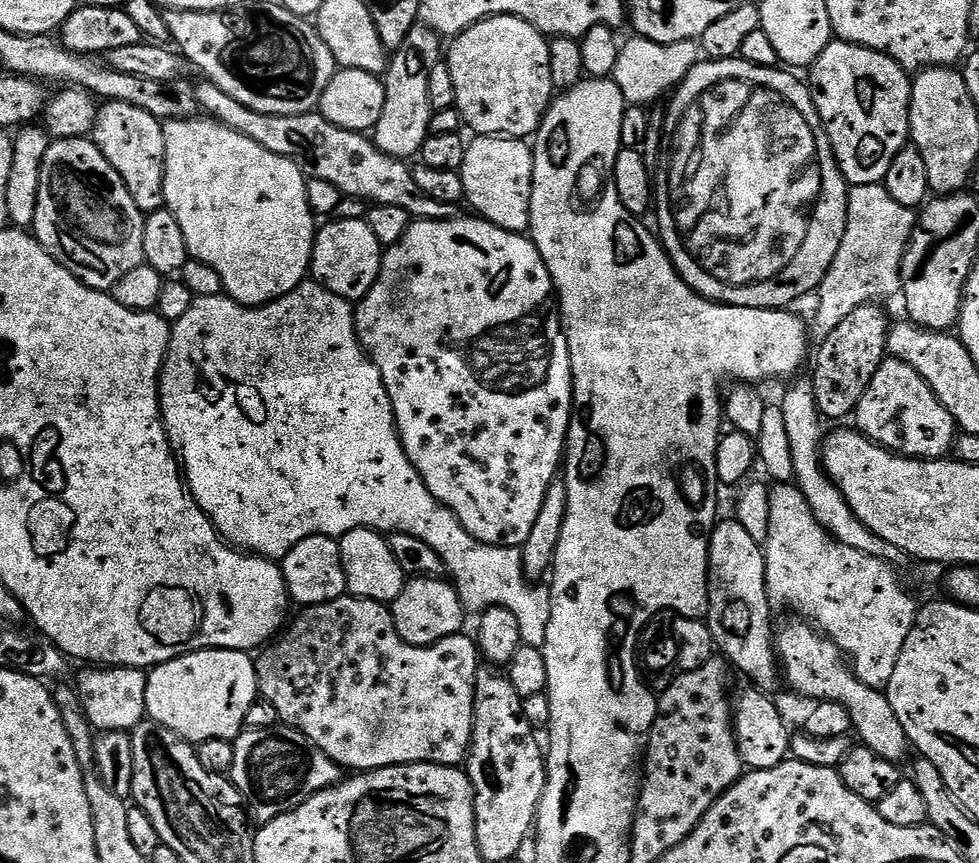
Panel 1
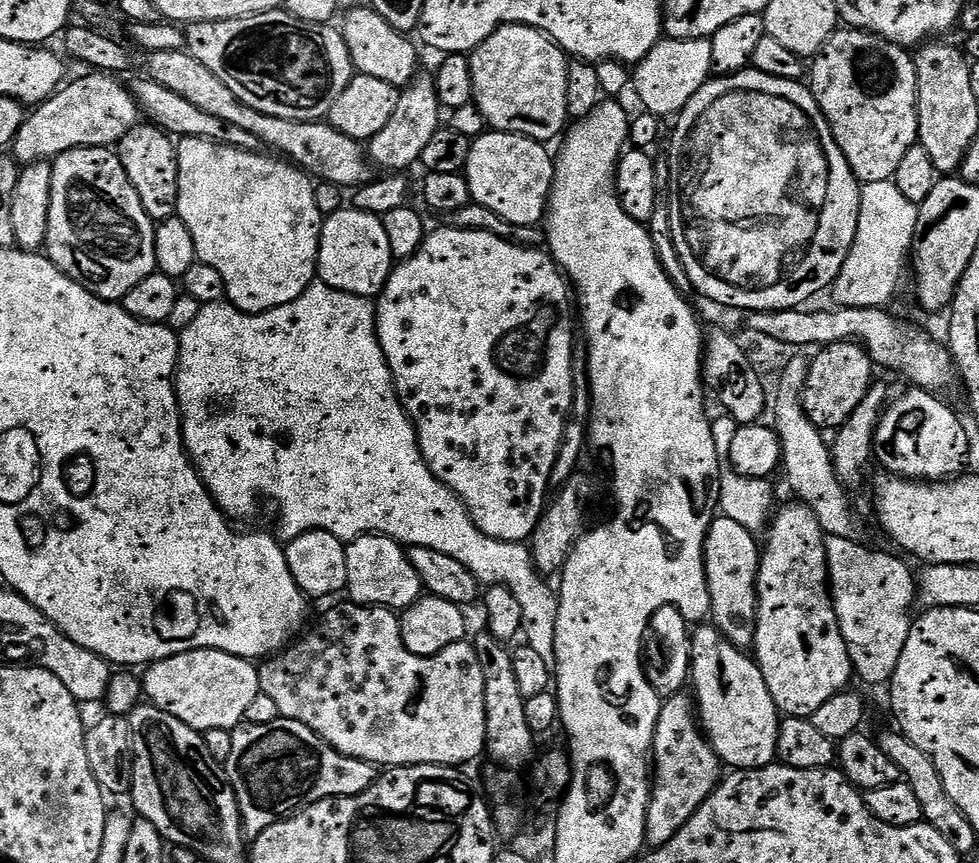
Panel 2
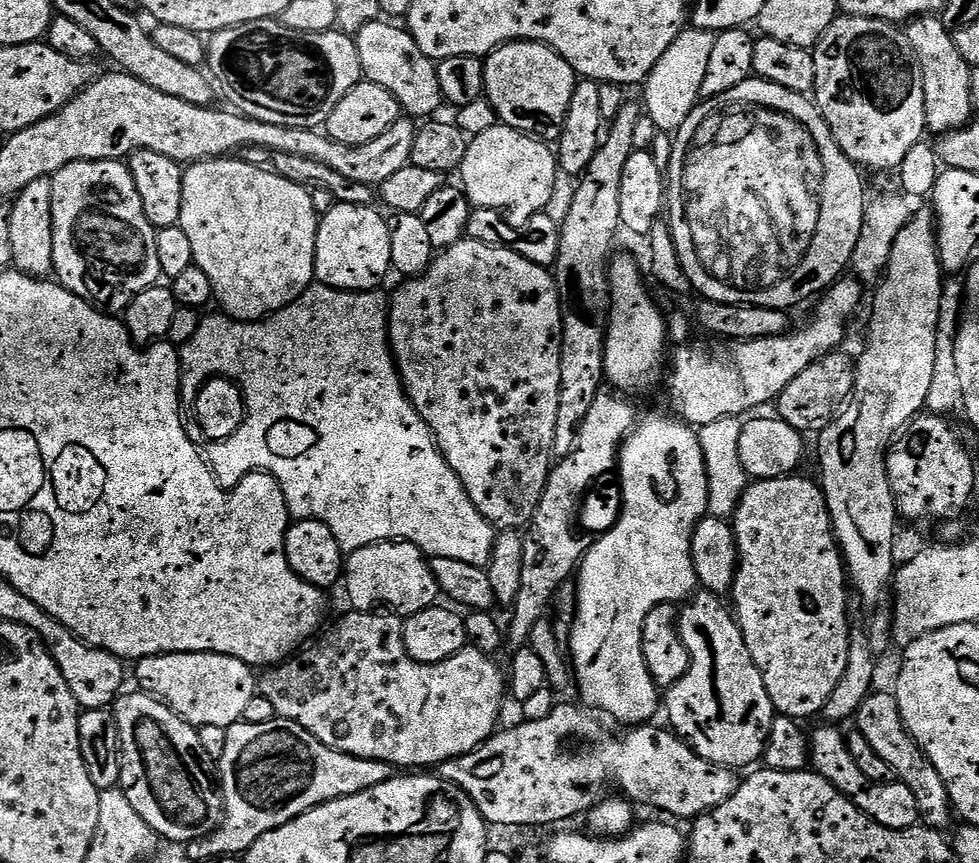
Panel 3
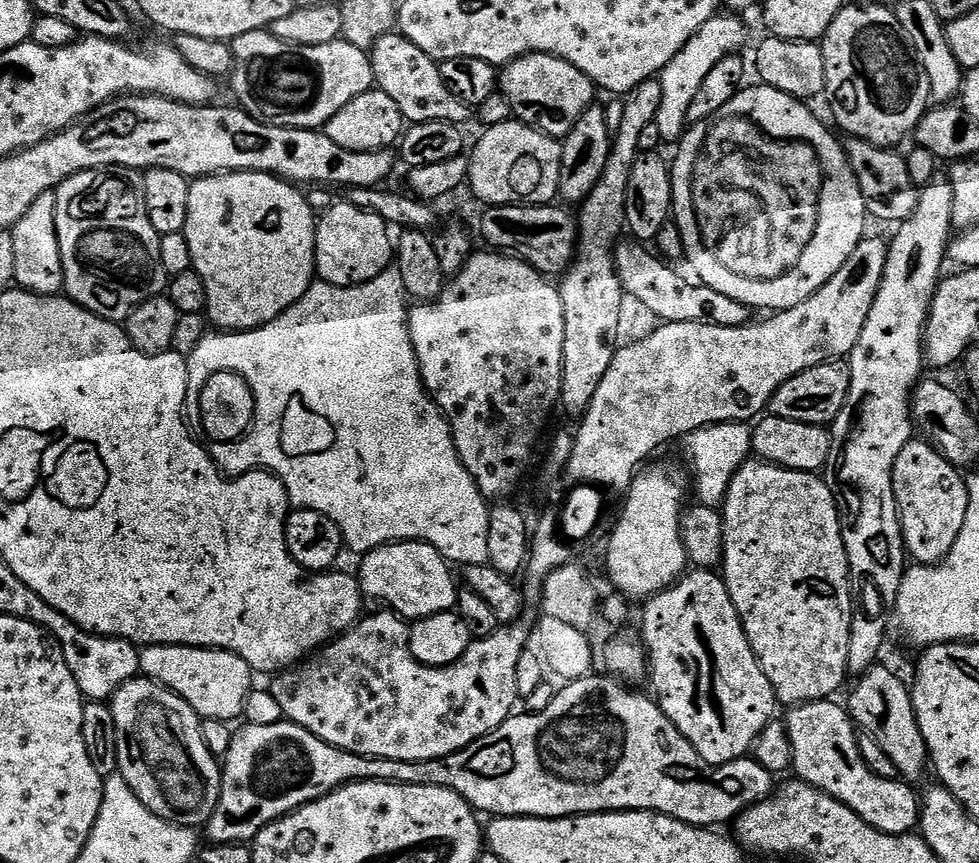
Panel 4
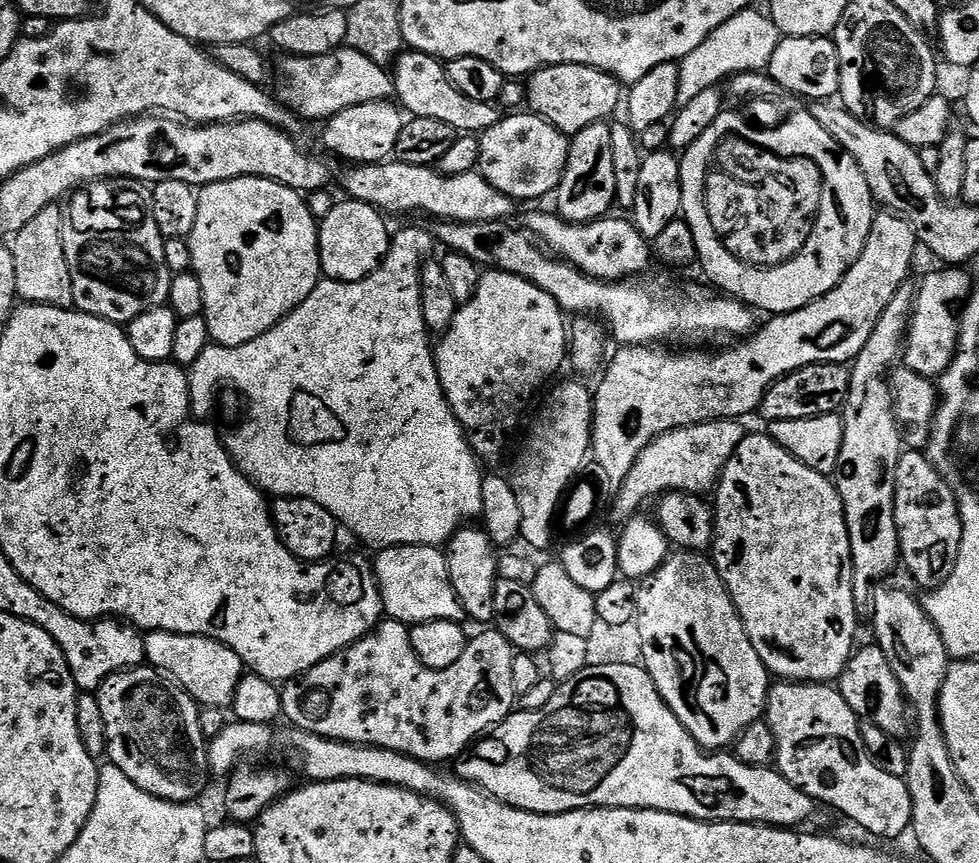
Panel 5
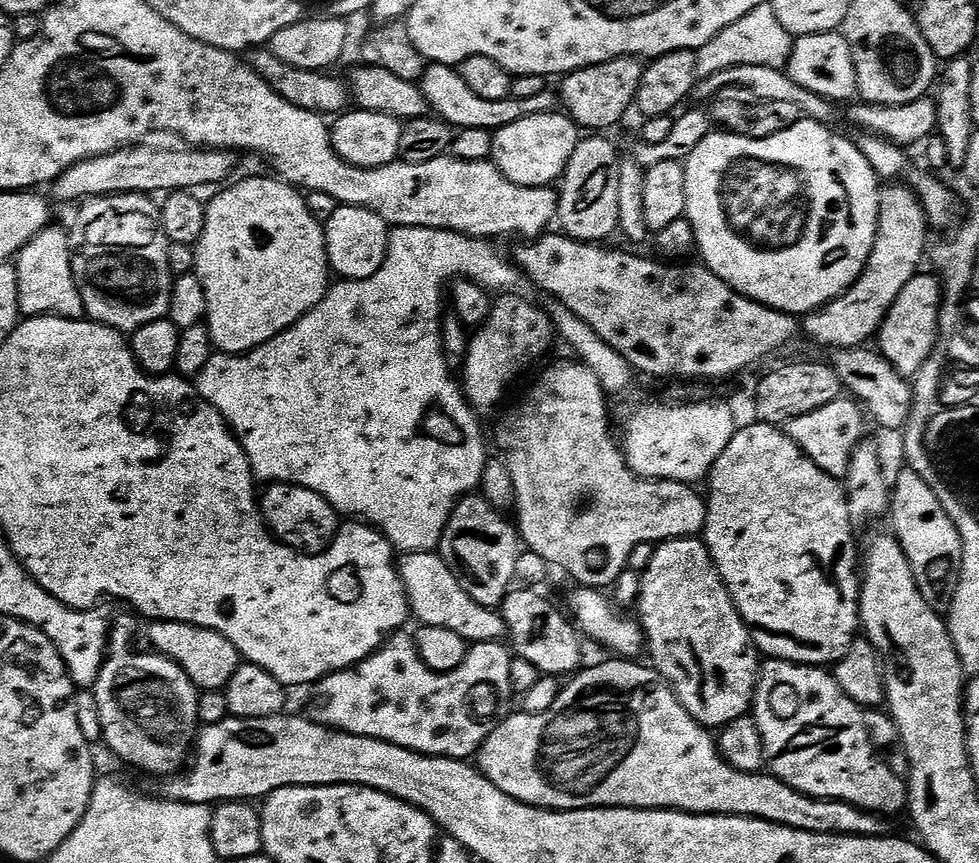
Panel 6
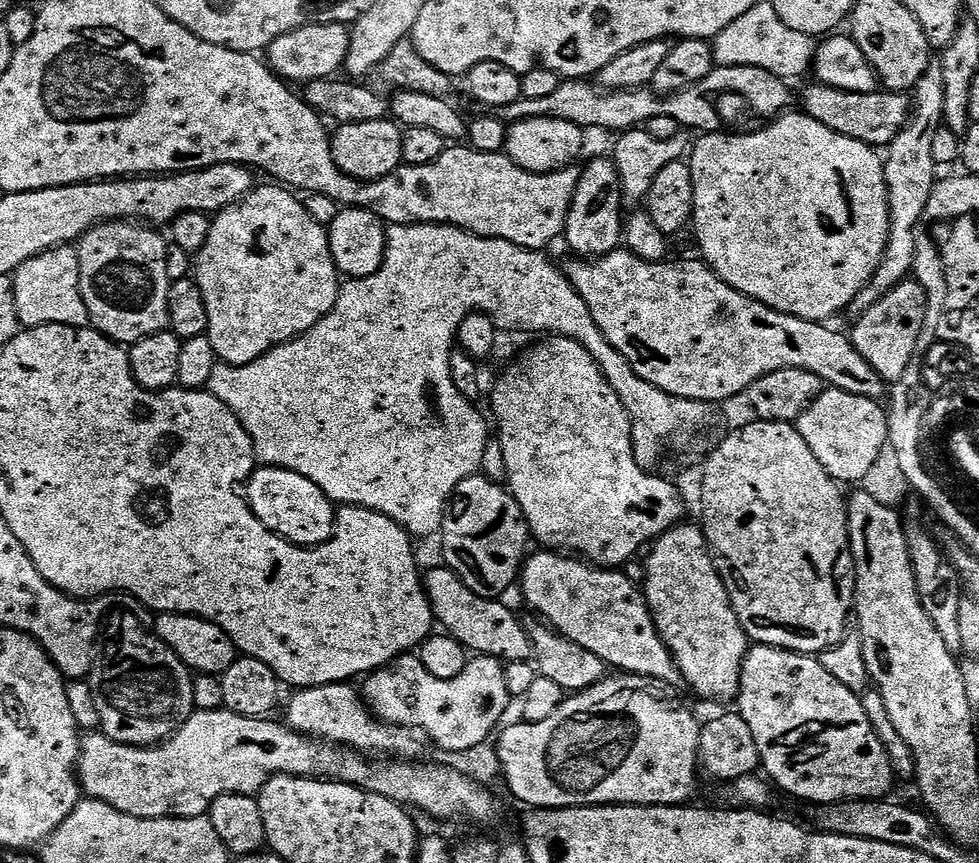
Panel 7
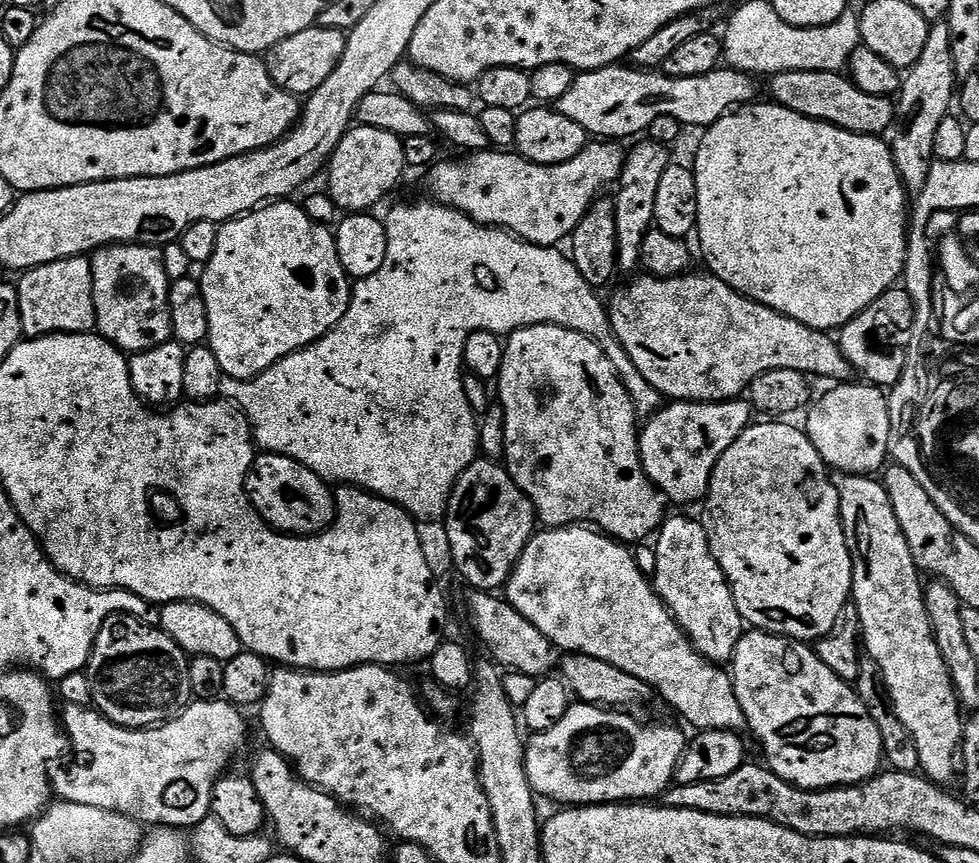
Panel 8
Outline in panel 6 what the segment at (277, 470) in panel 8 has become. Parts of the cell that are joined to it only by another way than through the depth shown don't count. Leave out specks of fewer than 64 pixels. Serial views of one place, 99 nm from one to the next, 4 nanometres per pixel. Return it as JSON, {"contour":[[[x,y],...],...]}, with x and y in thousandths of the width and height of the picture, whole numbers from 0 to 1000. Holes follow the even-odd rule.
{"contour":[[[276,561],[269,567],[264,583],[274,615],[292,634],[309,640],[313,644],[332,640],[342,628],[343,618],[347,615],[349,603],[343,590],[337,586],[337,582],[333,582],[333,577],[329,577],[329,572],[321,568],[299,561]]]}

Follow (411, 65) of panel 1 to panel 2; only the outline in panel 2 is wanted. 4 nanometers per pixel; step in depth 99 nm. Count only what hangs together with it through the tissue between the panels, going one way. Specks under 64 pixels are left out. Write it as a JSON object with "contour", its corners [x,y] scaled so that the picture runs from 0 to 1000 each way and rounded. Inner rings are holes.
{"contour":[[[414,101],[406,110],[402,132],[394,141],[394,146],[390,146],[390,151],[375,163],[374,175],[379,189],[385,196],[392,195],[388,197],[395,197],[400,202],[409,202],[417,197],[413,195],[419,194],[420,190],[424,191],[428,187],[431,174],[435,174],[435,165],[439,165],[439,160],[443,160],[443,155],[451,147],[449,140],[451,122],[446,116],[444,105],[440,101],[425,101]]]}

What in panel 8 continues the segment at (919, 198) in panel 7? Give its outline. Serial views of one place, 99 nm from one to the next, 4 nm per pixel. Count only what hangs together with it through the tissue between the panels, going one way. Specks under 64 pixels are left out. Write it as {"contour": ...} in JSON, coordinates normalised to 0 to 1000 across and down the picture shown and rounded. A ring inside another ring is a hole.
{"contour":[[[956,25],[948,34],[946,53],[938,72],[926,80],[914,117],[917,143],[910,149],[909,170],[924,222],[935,225],[946,216],[946,206],[950,204],[954,189],[954,155],[962,137],[973,129],[978,111],[979,94],[974,66],[970,63],[970,35],[967,27]]]}

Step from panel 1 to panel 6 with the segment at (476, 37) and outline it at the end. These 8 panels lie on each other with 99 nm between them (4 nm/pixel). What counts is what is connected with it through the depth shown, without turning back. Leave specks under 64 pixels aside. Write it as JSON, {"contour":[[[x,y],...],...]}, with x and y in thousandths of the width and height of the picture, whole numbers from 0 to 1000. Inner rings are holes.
{"contour":[[[630,65],[618,74],[608,74],[580,85],[575,89],[573,97],[576,98],[570,102],[570,111],[579,133],[583,134],[593,149],[621,151],[617,148],[627,147],[640,132],[641,124],[645,126],[649,122],[658,81],[659,75],[651,66]]]}

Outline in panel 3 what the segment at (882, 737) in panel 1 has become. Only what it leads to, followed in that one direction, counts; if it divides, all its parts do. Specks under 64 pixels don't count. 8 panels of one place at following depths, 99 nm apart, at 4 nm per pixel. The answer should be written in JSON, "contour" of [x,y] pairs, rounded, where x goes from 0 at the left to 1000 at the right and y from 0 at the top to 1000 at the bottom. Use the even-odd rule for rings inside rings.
{"contour":[[[810,549],[790,556],[768,556],[758,572],[750,599],[754,648],[752,669],[748,671],[746,695],[750,701],[752,721],[758,730],[758,739],[766,753],[766,762],[770,762],[770,772],[774,772],[774,776],[778,781],[778,790],[782,790],[782,804],[787,804],[790,820],[798,830],[806,830],[808,834],[821,837],[824,835],[824,830],[829,830],[832,825],[834,829],[841,826],[844,809],[848,809],[852,795],[856,795],[856,786],[860,786],[860,781],[864,776],[864,762],[868,745],[868,727],[866,728],[866,686],[868,691],[868,681],[864,676],[864,655],[858,633],[854,628],[854,619],[850,614],[850,601],[846,594],[842,568],[832,555],[824,556],[823,553],[817,550]]]}

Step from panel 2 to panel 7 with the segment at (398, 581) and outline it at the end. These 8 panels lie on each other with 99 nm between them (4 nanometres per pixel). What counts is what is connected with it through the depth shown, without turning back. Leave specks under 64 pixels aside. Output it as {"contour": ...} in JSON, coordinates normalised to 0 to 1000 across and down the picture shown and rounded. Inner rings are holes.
{"contour":[[[448,657],[438,663],[436,659],[432,673],[442,713],[457,736],[464,737],[482,758],[504,760],[512,767],[544,764],[543,742],[536,720],[531,720],[517,701],[511,700],[515,698],[510,694],[497,695],[484,688],[484,684],[480,684],[480,679],[476,679],[476,674],[472,674],[461,658]]]}

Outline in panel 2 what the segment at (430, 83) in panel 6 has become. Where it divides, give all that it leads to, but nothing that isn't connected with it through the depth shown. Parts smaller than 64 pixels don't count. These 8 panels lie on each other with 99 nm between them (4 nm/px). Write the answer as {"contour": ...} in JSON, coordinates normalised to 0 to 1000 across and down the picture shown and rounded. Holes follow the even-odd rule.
{"contour":[[[378,7],[356,8],[351,15],[351,52],[360,64],[360,78],[369,88],[390,90],[390,95],[398,95],[406,100],[417,100],[422,96],[421,87],[425,83],[425,56],[412,37],[402,35]]]}

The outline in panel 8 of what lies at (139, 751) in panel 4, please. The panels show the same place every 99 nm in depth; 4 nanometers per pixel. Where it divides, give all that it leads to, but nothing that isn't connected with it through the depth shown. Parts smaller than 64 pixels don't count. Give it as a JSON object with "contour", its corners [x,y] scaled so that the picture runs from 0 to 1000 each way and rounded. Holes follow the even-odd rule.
{"contour":[[[120,711],[104,721],[100,739],[94,750],[94,761],[90,764],[90,789],[94,796],[94,816],[112,837],[126,844],[158,844],[169,834],[188,824],[198,808],[194,800],[194,776],[192,757],[186,754],[166,728],[148,721],[144,715]]]}

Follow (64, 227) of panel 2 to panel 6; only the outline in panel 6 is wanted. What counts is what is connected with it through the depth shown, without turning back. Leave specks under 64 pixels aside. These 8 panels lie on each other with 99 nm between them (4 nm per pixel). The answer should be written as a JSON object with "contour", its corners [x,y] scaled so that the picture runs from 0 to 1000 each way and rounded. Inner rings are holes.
{"contour":[[[126,222],[120,227],[92,227],[81,238],[78,256],[72,263],[74,316],[84,341],[89,370],[116,380],[124,387],[140,385],[158,371],[166,371],[174,359],[174,341],[178,323],[172,302],[173,280],[163,261],[160,233],[145,222]]]}

